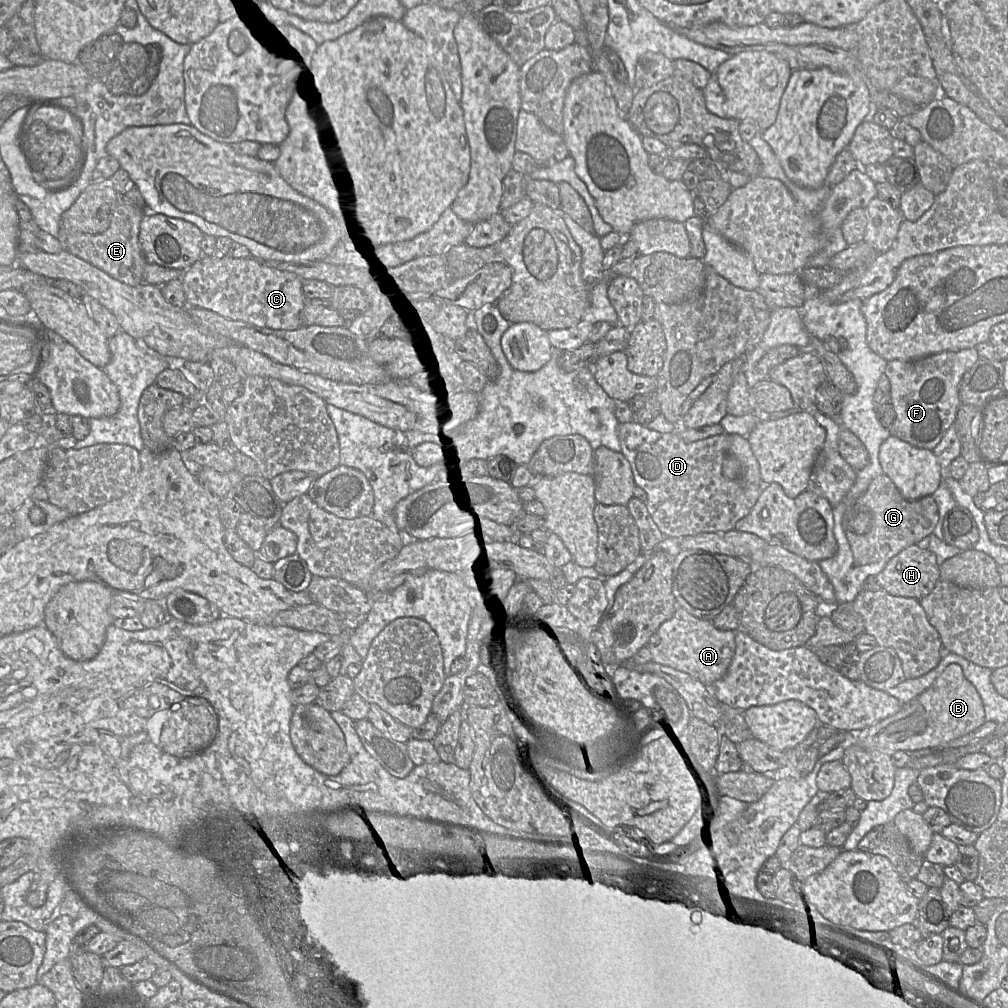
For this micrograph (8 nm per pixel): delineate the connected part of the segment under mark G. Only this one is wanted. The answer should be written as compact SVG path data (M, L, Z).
M884 473L871 481L866 492L857 499L856 505L866 508L864 512L871 514L872 525L866 534L857 535L852 532L848 512L843 517L843 528L853 553L855 565L888 562L903 549L929 537L939 519L939 508L932 495L919 500L906 500Z

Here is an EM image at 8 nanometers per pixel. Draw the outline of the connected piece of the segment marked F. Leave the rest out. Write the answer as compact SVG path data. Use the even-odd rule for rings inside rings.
M975 347L957 352L945 351L921 359L904 361L887 361L885 375L890 382L890 403L896 417L891 426L890 434L907 442L908 444L926 450L933 450L941 441L946 431L954 424L959 400L959 385L967 370L969 370L980 358Z

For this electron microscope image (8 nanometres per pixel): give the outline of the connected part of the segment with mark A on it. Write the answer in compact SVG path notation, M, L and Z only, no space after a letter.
M677 607L673 617L665 621L651 636L647 648L652 654L652 661L685 672L704 685L711 685L727 672L735 654L735 631L717 629L712 621L697 618L682 607Z

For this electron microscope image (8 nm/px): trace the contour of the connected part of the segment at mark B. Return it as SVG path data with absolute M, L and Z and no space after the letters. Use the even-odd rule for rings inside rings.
M952 663L931 687L905 703L899 712L857 732L856 744L892 756L898 750L913 752L940 747L978 729L985 722L980 695L973 684L965 678L962 668Z

